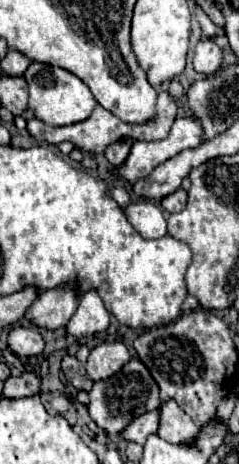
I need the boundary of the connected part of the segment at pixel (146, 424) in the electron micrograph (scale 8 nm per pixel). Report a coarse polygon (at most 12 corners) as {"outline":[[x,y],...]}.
{"outline":[[159,411],[133,419],[121,435],[139,445],[159,427]]}

